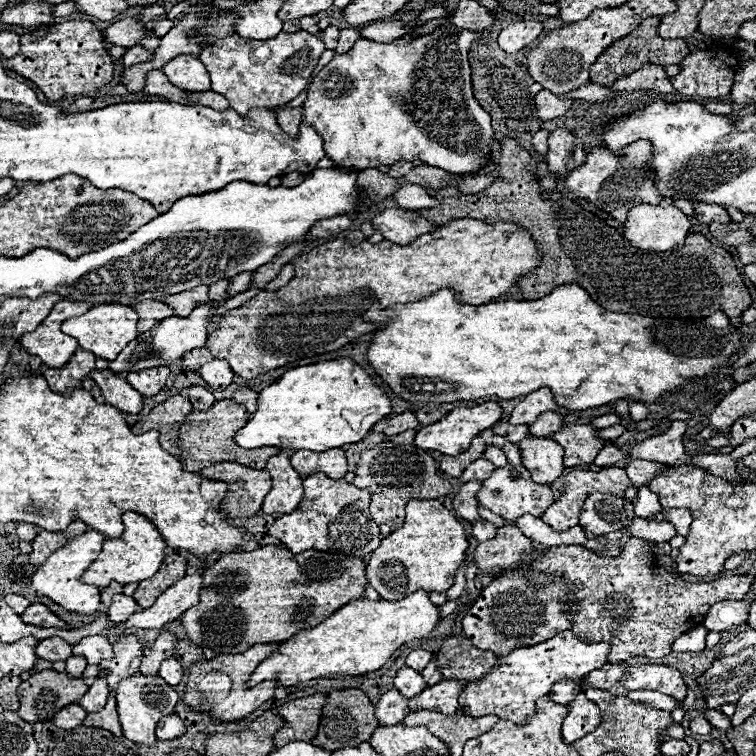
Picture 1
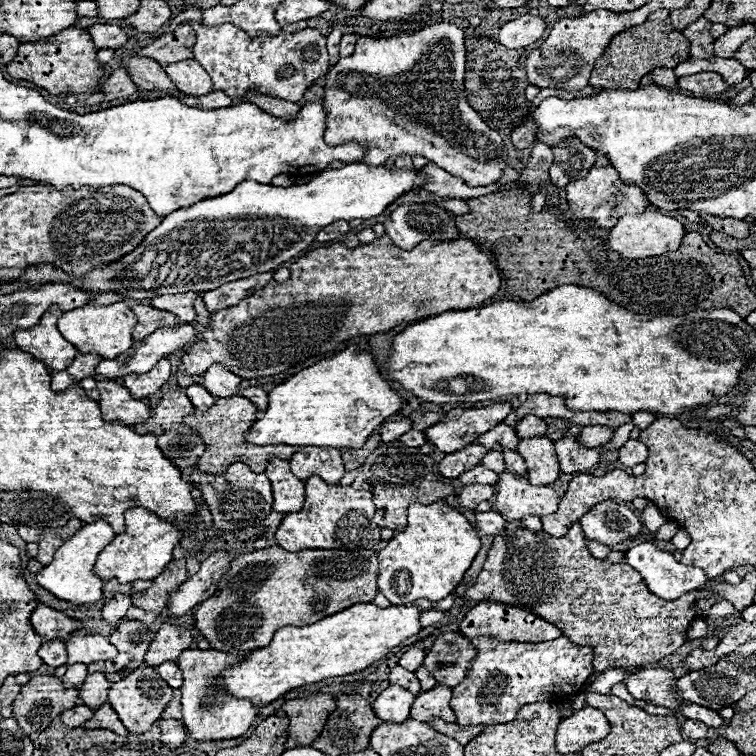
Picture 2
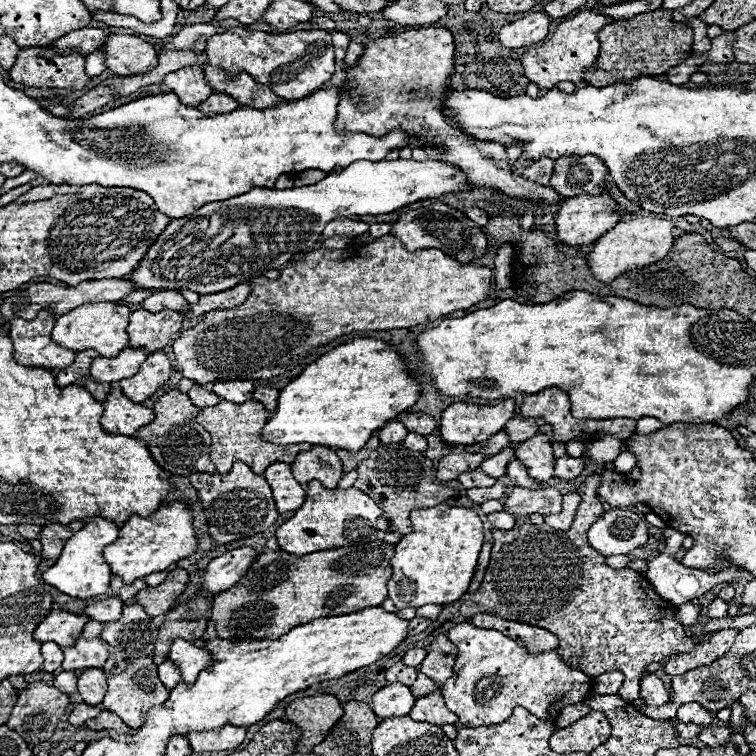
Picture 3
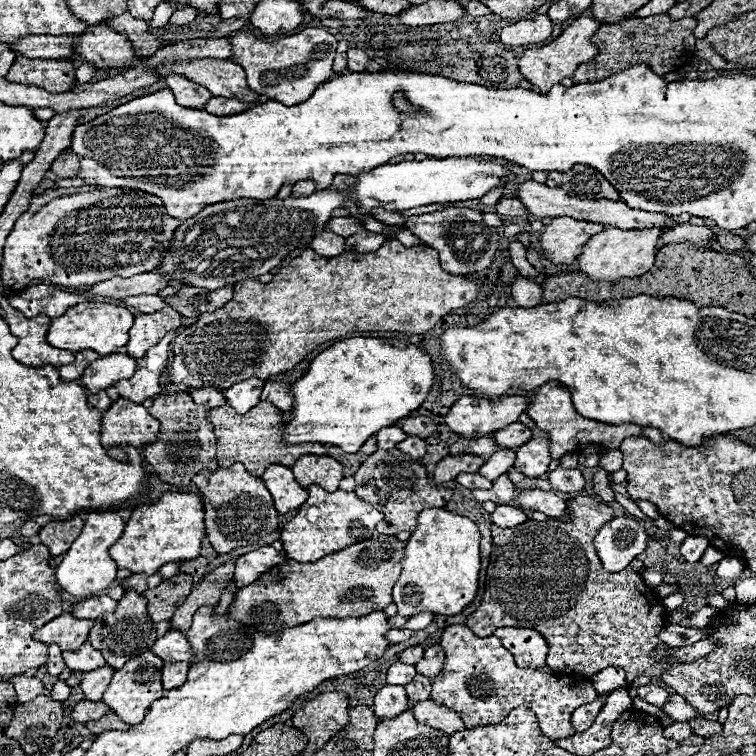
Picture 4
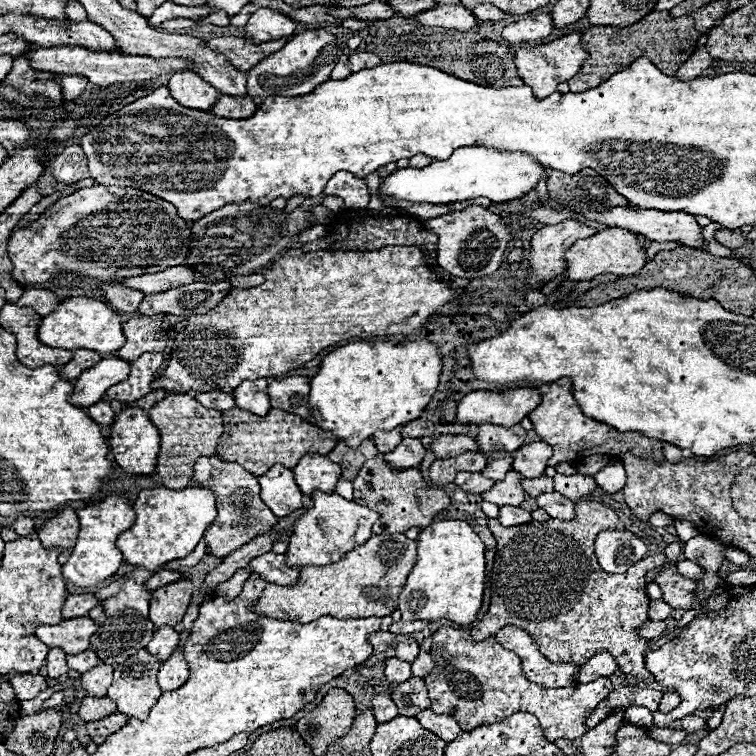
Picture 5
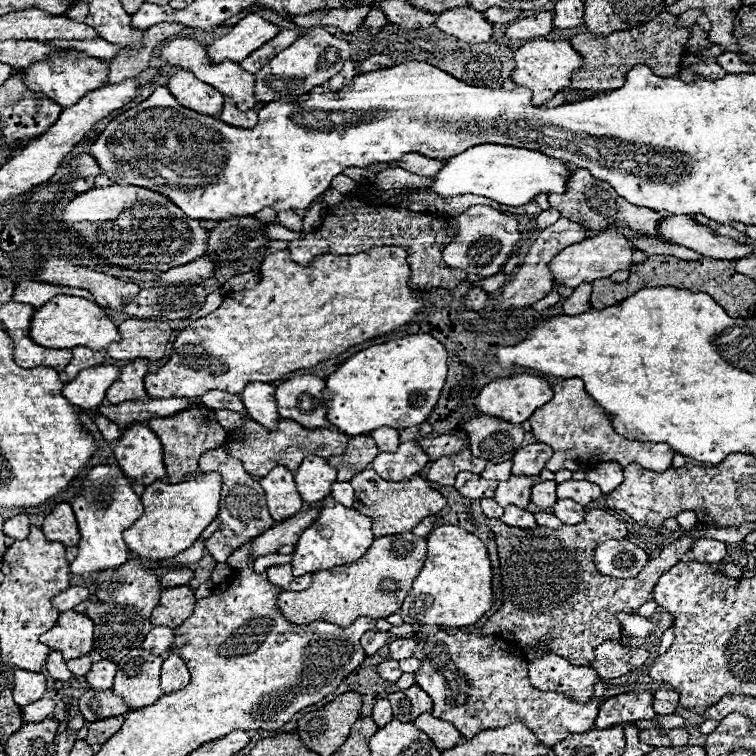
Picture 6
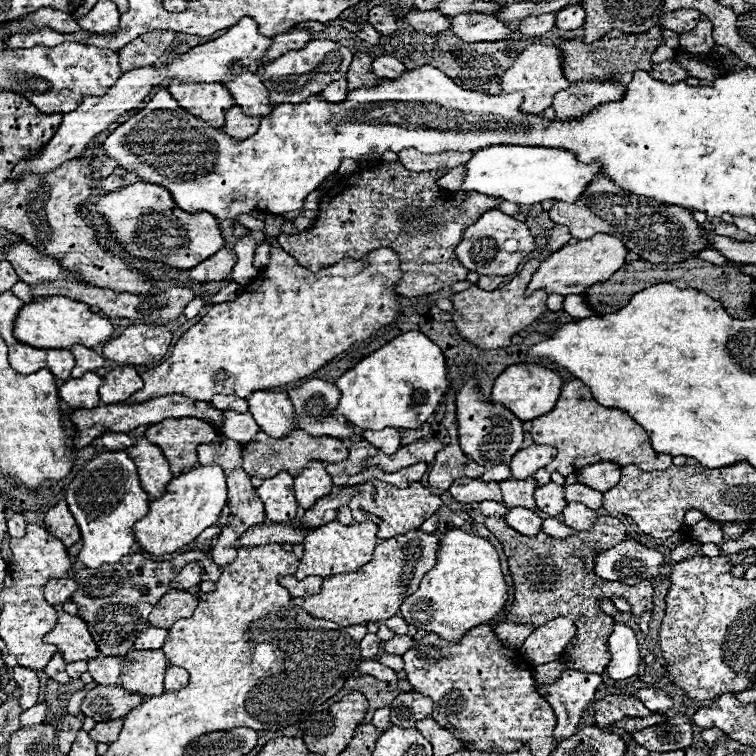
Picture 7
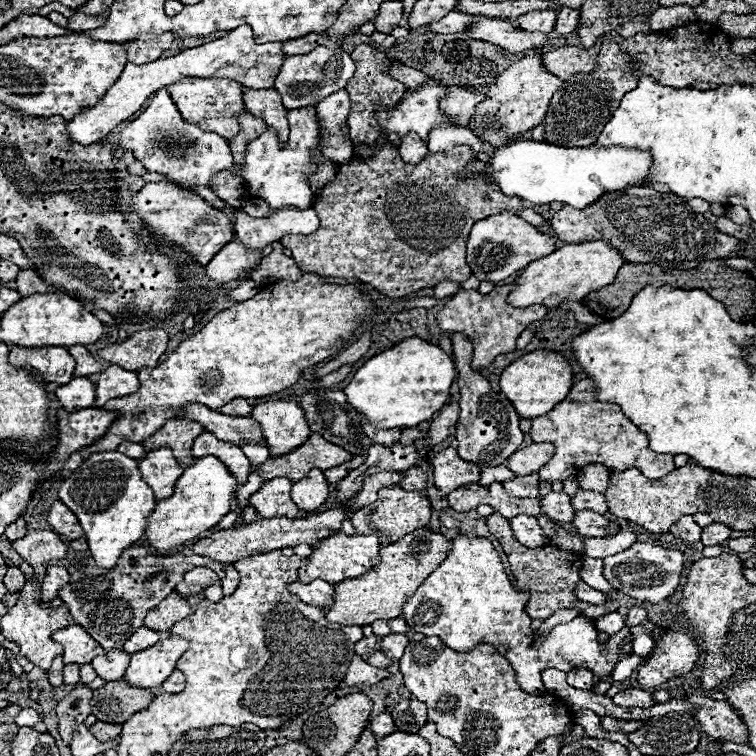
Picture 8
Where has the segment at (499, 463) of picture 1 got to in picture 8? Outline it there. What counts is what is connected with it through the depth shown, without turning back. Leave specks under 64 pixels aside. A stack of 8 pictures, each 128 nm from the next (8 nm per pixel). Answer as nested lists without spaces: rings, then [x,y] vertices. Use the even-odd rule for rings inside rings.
[[[504,464],[500,466],[490,466],[490,468],[484,468],[482,474],[480,474],[480,480],[478,484],[486,486],[486,484],[494,484],[494,482],[506,482],[506,480],[514,480],[514,472],[510,472],[510,468],[506,468]]]

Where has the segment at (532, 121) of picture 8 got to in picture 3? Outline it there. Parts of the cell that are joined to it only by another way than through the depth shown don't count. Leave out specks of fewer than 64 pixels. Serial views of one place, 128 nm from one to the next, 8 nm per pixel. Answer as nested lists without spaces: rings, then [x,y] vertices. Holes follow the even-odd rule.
[[[580,12],[574,18],[562,22],[552,38],[540,46],[540,48],[532,48],[522,56],[522,68],[524,74],[530,82],[534,82],[538,88],[550,90],[554,88],[558,82],[584,82],[582,72],[594,64],[594,60],[598,58],[598,50],[600,50],[600,42],[596,38],[598,30],[604,28],[606,24],[610,24],[612,18],[604,16],[604,14],[596,14],[596,12]]]

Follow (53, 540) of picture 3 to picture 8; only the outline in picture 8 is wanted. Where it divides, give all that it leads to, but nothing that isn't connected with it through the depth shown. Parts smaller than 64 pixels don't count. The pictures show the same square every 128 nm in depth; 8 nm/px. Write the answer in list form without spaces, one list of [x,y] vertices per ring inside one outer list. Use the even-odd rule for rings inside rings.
[[[60,500],[52,504],[48,512],[48,522],[54,528],[54,532],[64,536],[66,540],[78,540],[84,534],[82,526],[78,524],[78,518]]]

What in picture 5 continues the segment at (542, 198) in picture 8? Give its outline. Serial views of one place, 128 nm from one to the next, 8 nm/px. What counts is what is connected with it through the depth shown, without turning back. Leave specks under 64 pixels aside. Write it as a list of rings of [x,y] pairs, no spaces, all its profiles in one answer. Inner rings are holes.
[[[466,146],[458,148],[448,160],[432,162],[422,170],[402,168],[392,172],[388,178],[382,178],[380,192],[392,196],[394,200],[432,204],[464,202],[478,196],[484,196],[492,202],[510,202],[526,196],[538,186],[542,178],[548,178],[548,172],[542,164],[538,164],[538,160],[534,160],[534,156],[526,156],[522,152],[502,152],[482,146]]]

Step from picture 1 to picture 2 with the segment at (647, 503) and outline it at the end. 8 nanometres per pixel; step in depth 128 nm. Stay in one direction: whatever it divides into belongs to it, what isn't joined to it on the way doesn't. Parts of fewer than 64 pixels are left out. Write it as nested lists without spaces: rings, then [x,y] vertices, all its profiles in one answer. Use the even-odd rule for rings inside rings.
[[[648,502],[646,508],[640,512],[640,520],[642,520],[642,524],[646,526],[646,530],[648,530],[650,534],[654,534],[654,532],[666,522],[666,518],[658,512],[658,508],[656,508],[652,502]],[[644,542],[644,544],[638,544],[638,546],[630,548],[626,552],[626,562],[640,572],[640,576],[644,578],[646,586],[650,588],[650,592],[654,592],[656,596],[660,596],[664,600],[678,600],[686,592],[704,588],[710,582],[710,578],[706,576],[706,572],[702,568],[696,568],[696,566],[686,566],[684,568],[684,564],[680,564],[674,558],[672,552],[660,552],[652,542]]]

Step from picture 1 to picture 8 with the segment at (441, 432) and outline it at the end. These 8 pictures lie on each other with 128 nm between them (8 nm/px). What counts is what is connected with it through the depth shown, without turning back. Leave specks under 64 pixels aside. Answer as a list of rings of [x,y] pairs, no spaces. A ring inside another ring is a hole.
[[[538,348],[526,356],[522,356],[520,360],[510,364],[502,372],[500,390],[514,404],[520,418],[534,418],[534,416],[542,416],[542,414],[550,412],[558,402],[562,402],[574,384],[572,380],[574,380],[574,370],[560,352],[554,352],[548,348]]]

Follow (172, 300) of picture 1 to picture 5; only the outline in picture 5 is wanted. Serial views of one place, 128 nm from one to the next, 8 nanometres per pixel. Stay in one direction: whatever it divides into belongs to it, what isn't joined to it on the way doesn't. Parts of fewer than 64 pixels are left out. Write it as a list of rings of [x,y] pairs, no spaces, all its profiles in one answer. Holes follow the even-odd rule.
[[[120,282],[102,284],[100,290],[102,290],[102,296],[110,302],[110,306],[116,308],[118,312],[136,312],[138,304],[144,300],[142,292],[124,288],[124,284],[120,284]]]

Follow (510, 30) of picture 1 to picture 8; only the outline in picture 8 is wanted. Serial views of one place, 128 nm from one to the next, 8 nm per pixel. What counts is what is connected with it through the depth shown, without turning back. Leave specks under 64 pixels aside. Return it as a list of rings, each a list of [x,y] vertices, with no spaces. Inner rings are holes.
[[[534,10],[534,12],[528,12],[528,14],[522,14],[518,16],[518,24],[522,30],[528,30],[528,32],[554,32],[554,24],[556,24],[556,12],[554,10]]]

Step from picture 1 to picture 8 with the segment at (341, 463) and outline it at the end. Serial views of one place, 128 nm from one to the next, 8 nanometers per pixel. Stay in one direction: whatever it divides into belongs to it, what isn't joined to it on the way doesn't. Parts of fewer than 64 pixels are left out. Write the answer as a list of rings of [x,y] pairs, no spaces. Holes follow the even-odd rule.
[[[314,468],[306,474],[306,478],[302,478],[300,482],[294,482],[292,500],[300,510],[312,512],[326,502],[328,492],[330,492],[330,484],[326,482],[324,474],[318,468]]]

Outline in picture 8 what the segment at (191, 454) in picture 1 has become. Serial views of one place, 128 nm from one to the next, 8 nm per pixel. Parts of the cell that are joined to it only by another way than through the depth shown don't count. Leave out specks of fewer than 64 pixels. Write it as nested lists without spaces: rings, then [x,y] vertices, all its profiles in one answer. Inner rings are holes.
[[[312,434],[310,440],[306,440],[306,444],[302,444],[294,452],[288,452],[278,458],[268,458],[266,464],[262,464],[260,468],[252,468],[250,472],[258,470],[266,480],[274,476],[286,476],[294,482],[294,480],[302,480],[302,476],[306,476],[310,468],[318,468],[324,472],[328,468],[344,464],[350,458],[352,454],[346,452],[344,448],[338,448],[336,444],[324,440],[322,436]]]

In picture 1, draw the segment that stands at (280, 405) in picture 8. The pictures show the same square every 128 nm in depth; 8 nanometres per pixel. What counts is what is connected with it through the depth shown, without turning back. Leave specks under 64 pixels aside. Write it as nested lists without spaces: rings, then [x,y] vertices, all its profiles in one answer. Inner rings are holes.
[[[212,360],[208,364],[204,364],[198,374],[208,382],[208,386],[212,386],[214,390],[226,390],[232,380],[234,380],[234,372],[230,370],[230,364],[226,360]]]

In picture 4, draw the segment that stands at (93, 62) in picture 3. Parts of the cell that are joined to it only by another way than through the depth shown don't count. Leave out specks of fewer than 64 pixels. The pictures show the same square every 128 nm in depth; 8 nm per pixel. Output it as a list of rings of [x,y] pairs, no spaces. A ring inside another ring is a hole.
[[[84,62],[82,66],[78,66],[78,70],[76,70],[76,86],[90,82],[92,76],[94,76],[94,72],[96,72],[96,68],[92,64],[86,64]]]

